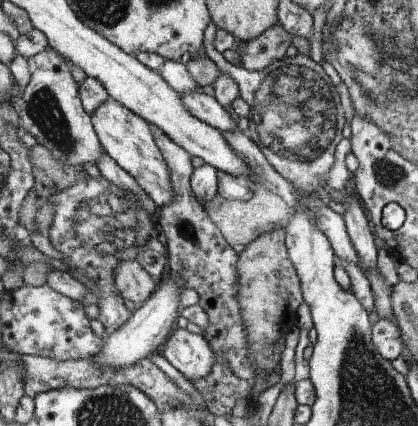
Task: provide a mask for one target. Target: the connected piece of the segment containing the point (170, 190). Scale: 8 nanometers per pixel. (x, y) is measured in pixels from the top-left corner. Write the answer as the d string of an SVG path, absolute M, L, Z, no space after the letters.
M113 98L94 110L91 118L104 152L111 156L121 168L132 174L159 206L165 207L169 204L175 196L171 171L149 122Z

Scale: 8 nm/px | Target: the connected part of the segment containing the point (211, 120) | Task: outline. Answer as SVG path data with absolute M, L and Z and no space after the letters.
M191 91L182 94L185 106L199 120L218 128L221 132L231 132L237 128L236 116L230 113L215 96Z

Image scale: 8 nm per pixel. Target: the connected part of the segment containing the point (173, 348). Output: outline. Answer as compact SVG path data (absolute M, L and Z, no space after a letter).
M179 327L167 338L161 354L189 380L206 377L216 361L204 334L194 334Z

